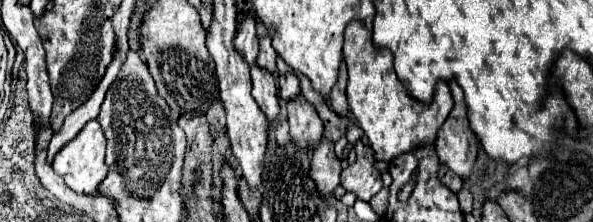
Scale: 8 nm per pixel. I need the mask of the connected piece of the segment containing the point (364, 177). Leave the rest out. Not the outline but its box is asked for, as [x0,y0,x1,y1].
[340,142,382,202]

